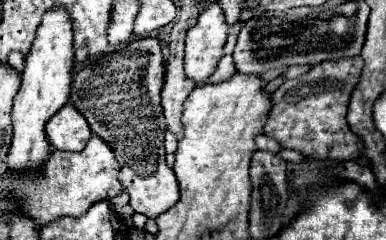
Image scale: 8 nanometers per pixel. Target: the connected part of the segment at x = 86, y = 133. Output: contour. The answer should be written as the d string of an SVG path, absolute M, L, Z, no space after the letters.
M68 102L48 120L46 136L50 138L50 144L58 150L80 152L92 136L92 130L86 118L72 106L72 102Z

